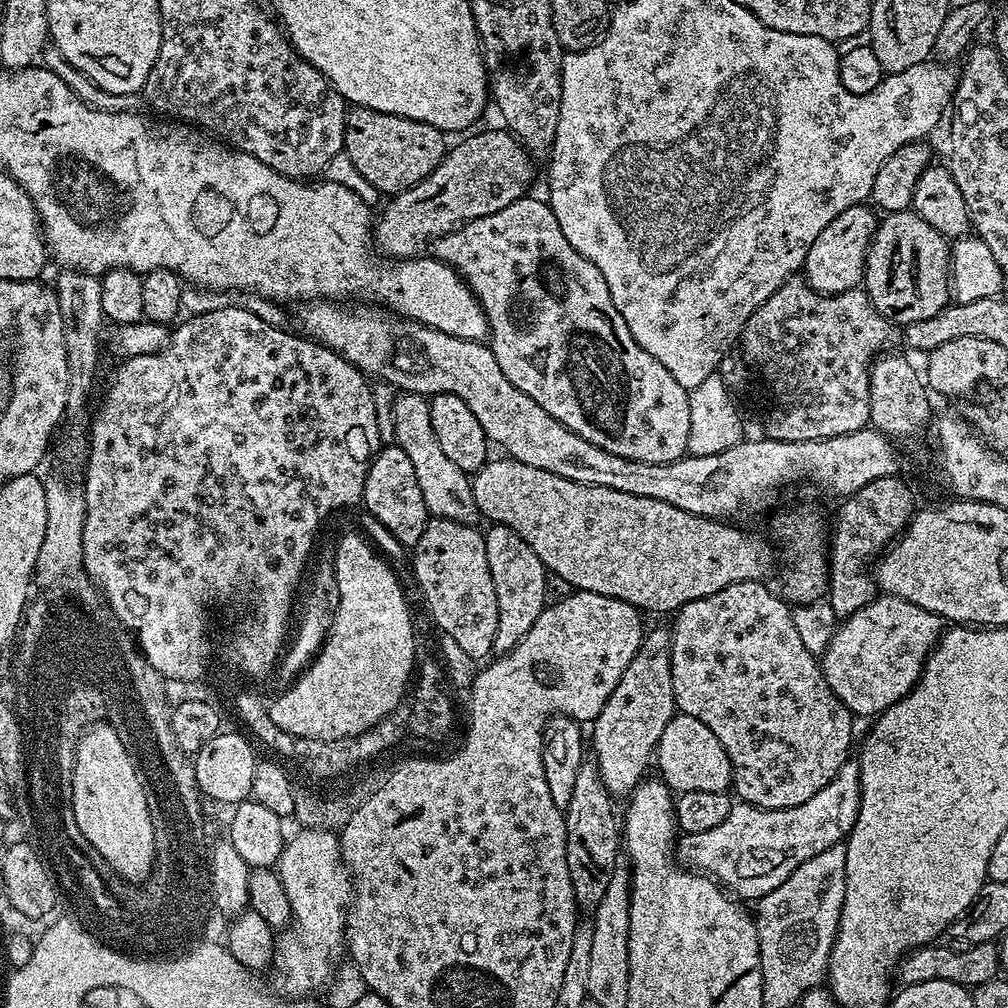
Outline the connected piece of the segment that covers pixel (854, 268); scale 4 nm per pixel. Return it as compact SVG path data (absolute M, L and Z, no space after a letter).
M867 203L855 204L850 210L844 210L834 218L834 222L830 222L830 226L826 226L826 230L822 230L822 234L818 234L818 238L814 238L814 246L810 246L804 259L803 279L821 296L837 296L851 288L861 287L868 247L877 223L877 213Z

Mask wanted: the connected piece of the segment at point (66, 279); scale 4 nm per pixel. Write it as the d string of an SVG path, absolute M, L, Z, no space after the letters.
M69 268L57 271L57 273L54 291L58 298L58 310L62 314L62 330L66 338L68 393L66 394L62 433L55 445L54 456L56 452L57 462L66 471L80 474L88 467L88 445L90 443L90 436L86 431L90 424L88 395L92 392L96 378L96 366L100 362L100 348L102 352L102 329L106 324L102 310L102 286L100 277L92 276L88 272L79 272Z

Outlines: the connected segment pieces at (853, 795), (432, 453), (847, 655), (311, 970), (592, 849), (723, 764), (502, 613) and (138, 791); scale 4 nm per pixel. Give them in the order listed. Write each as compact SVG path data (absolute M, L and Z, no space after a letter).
M849 758L838 774L814 798L802 806L759 808L743 802L733 803L730 814L718 826L702 834L683 833L674 845L676 859L689 869L699 869L744 902L762 899L770 890L782 886L802 862L841 843L852 833L860 809L860 766Z
M400 394L392 402L392 440L401 448L414 465L418 486L422 490L422 502L426 502L429 517L438 520L453 520L475 525L481 519L478 506L474 502L472 481L469 473L458 470L438 442L434 425L430 423L430 406L423 396Z
M887 594L843 617L822 657L824 677L853 717L875 718L920 681L924 663L942 635L942 621L930 610Z
M305 828L297 831L297 836L287 841L284 846L284 853L280 855L278 861L278 871L280 873L280 881L286 892L286 898L290 902L290 910L292 911L292 922L287 930L281 931L274 940L274 968L276 964L276 988L277 993L283 994L288 998L308 998L316 991L323 989L325 985L331 981L338 965L341 963L342 957L346 952L346 909L352 903L352 878L347 868L344 866L344 861L340 859L340 842L336 832L323 832L317 828Z
M585 759L584 764L578 766L570 802L562 809L566 826L566 866L574 886L574 898L580 906L602 902L602 894L606 894L606 886L610 886L610 878L614 878L614 870L618 867L616 859L622 856L622 828L612 804L614 798L598 774L595 759Z
M677 714L662 730L662 738L656 743L654 753L655 767L660 767L659 779L663 780L673 793L679 794L690 790L714 790L715 792L728 792L732 787L732 763L718 738L714 738L714 730L710 726L702 726L698 718L690 718L683 714Z
M492 524L484 532L484 541L486 542L486 562L490 562L490 578L494 578L494 594L498 598L498 630L494 634L493 653L503 654L509 652L521 638L534 626L538 614L546 607L544 595L548 592L549 573L546 571L544 564L510 530L501 524Z
M96 728L87 735L87 739L80 746L79 763L73 765L73 778L76 779L76 804L73 808L79 816L80 827L88 834L88 839L100 848L116 869L124 872L125 876L144 876L148 869L148 860L152 850L151 833L149 831L148 816L144 809L142 782L135 772L135 762L126 746L116 740L108 728Z

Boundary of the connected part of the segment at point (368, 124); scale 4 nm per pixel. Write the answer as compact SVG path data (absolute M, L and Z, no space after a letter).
M355 106L344 117L344 151L354 162L358 174L376 188L377 193L395 194L422 182L442 162L446 151L445 133L426 122Z

